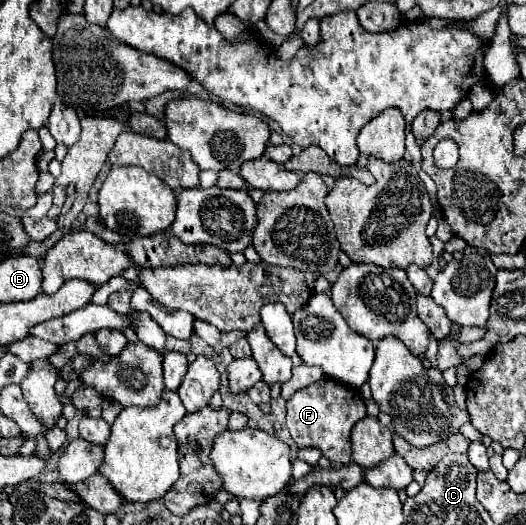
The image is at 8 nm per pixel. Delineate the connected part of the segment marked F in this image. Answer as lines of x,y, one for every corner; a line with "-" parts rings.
322,378
314,382
308,388
298,390
288,402
286,402
286,426
290,430
292,440
300,446
312,446
322,452
324,458
338,462
338,464
350,464
352,462
352,448
350,448
350,430
352,426
366,416
366,404
360,398
360,392
350,386
344,386
342,382
336,382
332,378

